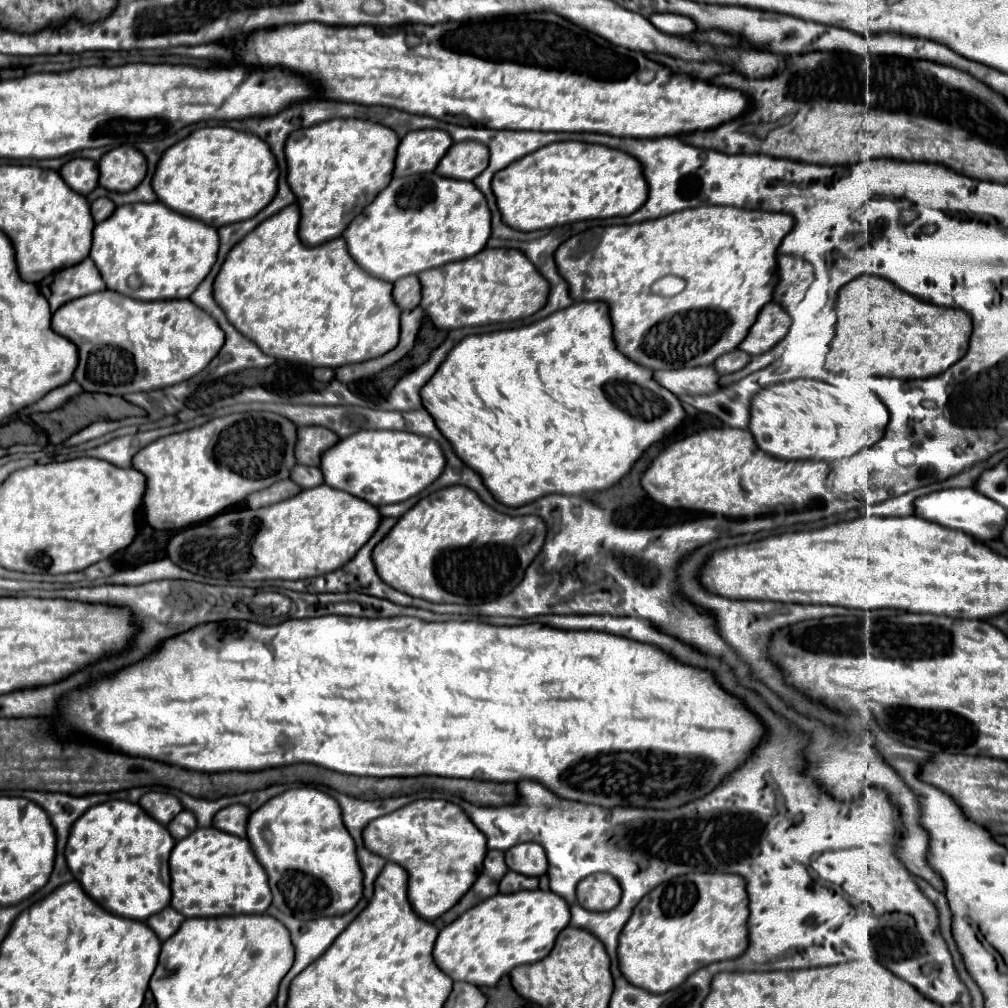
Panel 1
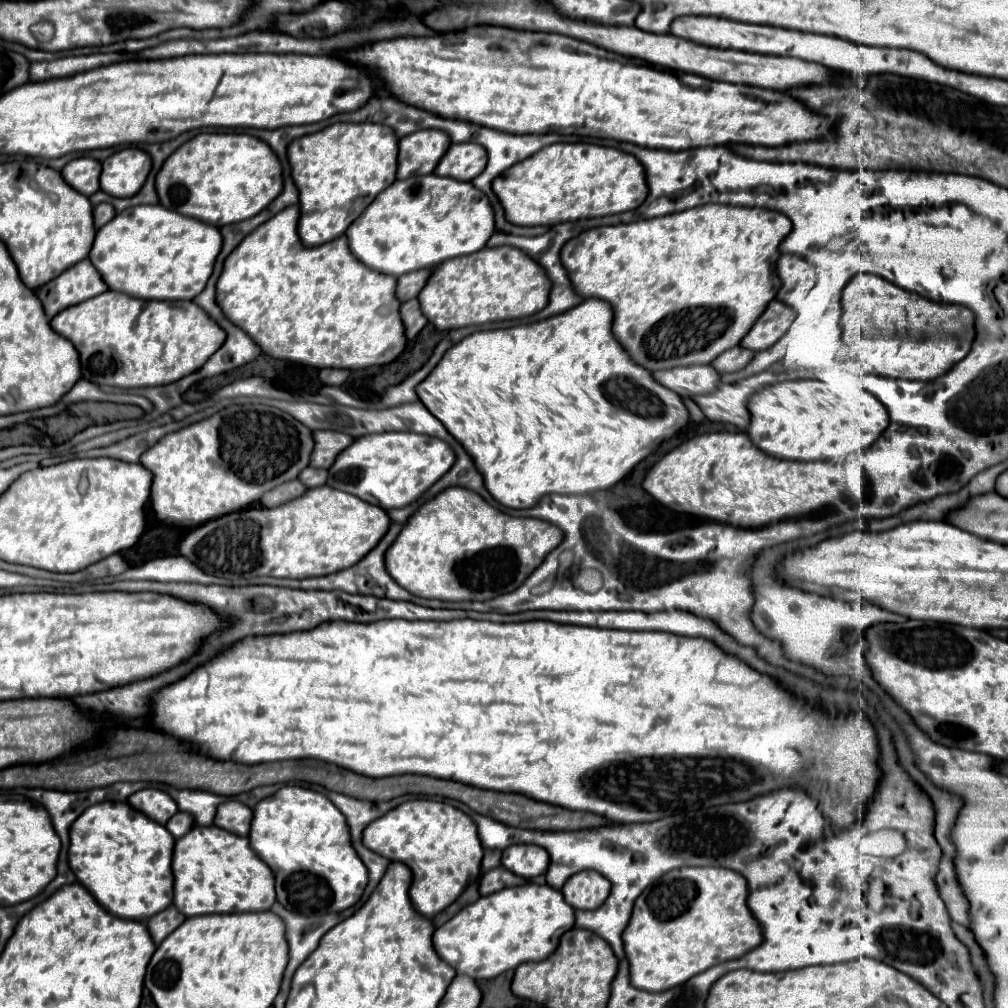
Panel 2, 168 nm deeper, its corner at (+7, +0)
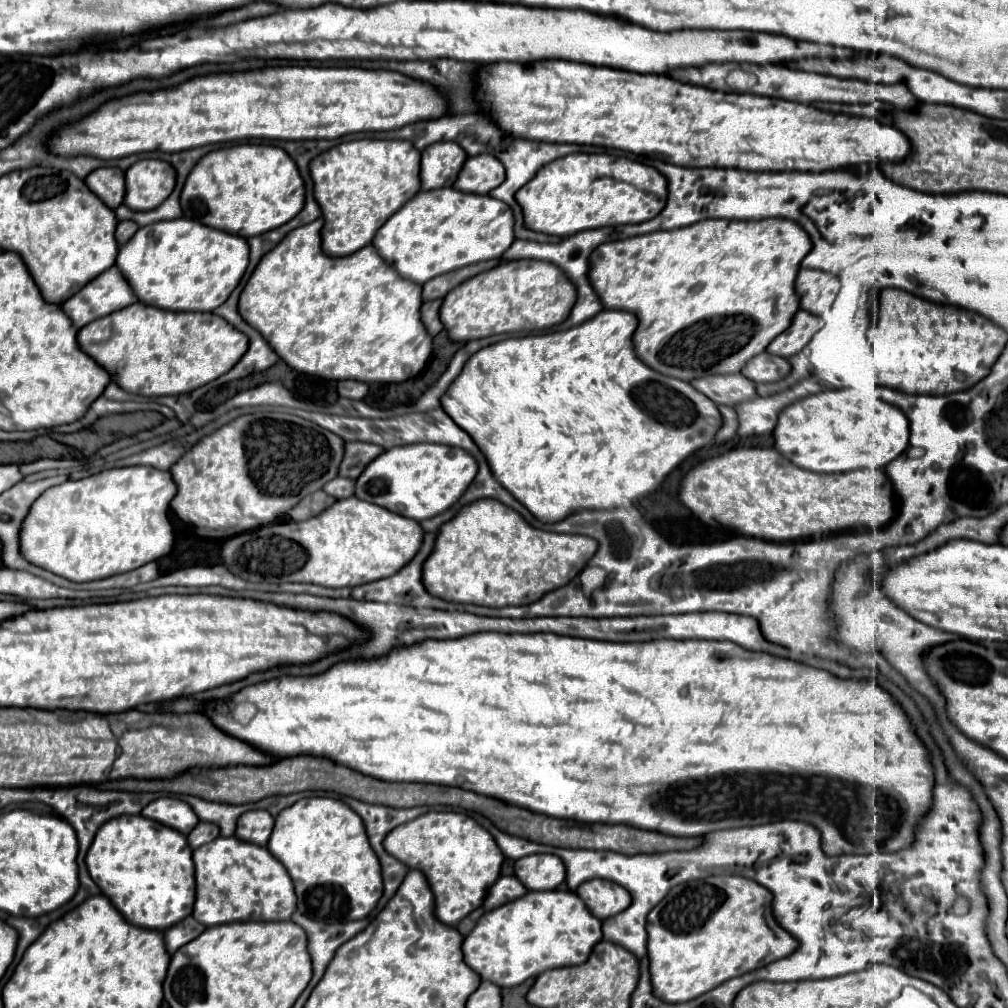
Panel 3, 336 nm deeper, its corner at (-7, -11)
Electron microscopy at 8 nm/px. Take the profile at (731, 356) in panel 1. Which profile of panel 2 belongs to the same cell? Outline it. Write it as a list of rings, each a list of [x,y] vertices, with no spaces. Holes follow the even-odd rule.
[[[736,346],[736,348],[730,348],[726,350],[724,354],[720,354],[714,362],[712,362],[712,368],[716,368],[718,374],[726,374],[726,372],[736,372],[740,368],[744,368],[750,360],[752,360],[754,352],[752,350],[746,350],[742,346]]]

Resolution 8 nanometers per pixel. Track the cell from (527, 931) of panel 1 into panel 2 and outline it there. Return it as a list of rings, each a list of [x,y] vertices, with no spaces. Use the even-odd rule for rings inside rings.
[[[524,884],[504,888],[464,906],[454,918],[434,932],[434,950],[456,970],[474,980],[492,980],[522,962],[544,960],[558,940],[574,924],[574,908],[566,904],[560,890],[548,884]]]

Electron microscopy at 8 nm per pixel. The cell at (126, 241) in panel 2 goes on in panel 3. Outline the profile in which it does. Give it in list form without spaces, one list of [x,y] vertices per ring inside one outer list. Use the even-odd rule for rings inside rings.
[[[182,217],[140,227],[134,239],[120,247],[116,265],[146,305],[170,311],[214,311],[240,283],[250,261],[248,253],[248,241],[240,235]]]

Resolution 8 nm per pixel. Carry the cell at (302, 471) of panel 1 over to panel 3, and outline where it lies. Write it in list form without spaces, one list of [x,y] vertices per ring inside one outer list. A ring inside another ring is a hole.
[[[338,477],[338,479],[332,479],[330,483],[326,483],[324,491],[336,499],[346,499],[346,497],[352,497],[354,495],[354,479],[346,479],[346,477]]]

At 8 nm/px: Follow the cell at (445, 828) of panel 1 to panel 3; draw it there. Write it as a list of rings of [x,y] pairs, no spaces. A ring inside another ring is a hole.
[[[430,811],[398,825],[384,839],[384,847],[392,857],[426,875],[436,901],[436,917],[454,927],[482,905],[486,891],[500,877],[504,861],[494,837],[472,817],[454,811]]]

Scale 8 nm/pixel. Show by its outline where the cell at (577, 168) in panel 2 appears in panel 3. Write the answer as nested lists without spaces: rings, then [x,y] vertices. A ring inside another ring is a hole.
[[[572,153],[562,159],[556,159],[554,163],[550,163],[550,167],[542,167],[542,171],[538,171],[538,175],[530,183],[526,183],[522,191],[518,191],[518,203],[524,213],[524,225],[532,231],[560,237],[574,235],[584,229],[650,221],[664,209],[666,197],[666,177],[660,171],[628,157],[616,157],[608,153]]]

